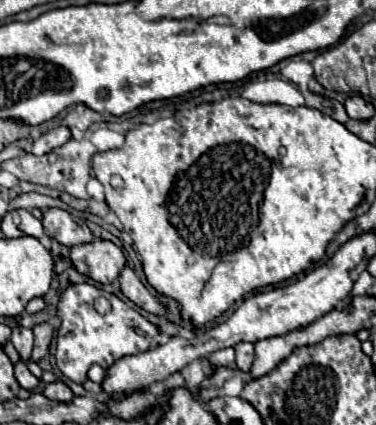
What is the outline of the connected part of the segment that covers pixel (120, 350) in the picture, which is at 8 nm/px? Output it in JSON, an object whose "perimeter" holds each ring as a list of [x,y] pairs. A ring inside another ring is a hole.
{"perimeter":[[[86,282],[68,284],[68,288],[62,292],[60,302],[58,302],[58,316],[62,318],[62,322],[60,322],[58,336],[56,336],[58,340],[56,342],[56,364],[60,372],[76,384],[86,382],[86,374],[92,364],[100,364],[104,370],[108,370],[120,358],[146,350],[150,340],[158,334],[158,328],[152,322],[148,322],[138,310],[130,308],[118,296],[104,292]],[[100,296],[110,300],[112,308],[106,314],[98,314],[94,310],[94,300]],[[138,332],[146,332],[146,336]]]}

